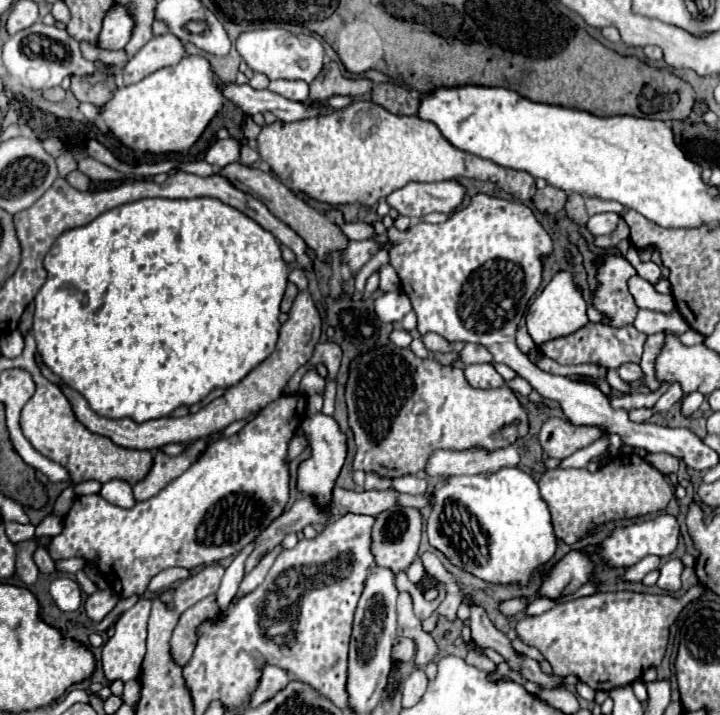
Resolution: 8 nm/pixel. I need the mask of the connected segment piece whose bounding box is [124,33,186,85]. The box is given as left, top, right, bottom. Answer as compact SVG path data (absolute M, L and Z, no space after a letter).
M172 33L158 35L152 41L148 41L130 59L130 63L126 63L124 85L136 83L162 67L176 65L176 63L180 63L180 59L184 59L184 55L186 55L184 43L180 43L180 39L176 39L176 35L172 35Z

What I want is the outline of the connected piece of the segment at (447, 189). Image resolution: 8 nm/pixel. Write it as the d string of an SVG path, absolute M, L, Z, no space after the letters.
M434 181L434 183L408 183L406 187L388 195L388 205L400 215L420 219L428 213L456 211L466 197L466 187L460 181Z

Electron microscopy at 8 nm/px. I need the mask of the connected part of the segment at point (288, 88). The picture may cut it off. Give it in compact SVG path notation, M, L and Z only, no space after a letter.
M278 79L278 81L270 81L268 89L290 101L306 101L308 99L308 83L304 83L304 81Z

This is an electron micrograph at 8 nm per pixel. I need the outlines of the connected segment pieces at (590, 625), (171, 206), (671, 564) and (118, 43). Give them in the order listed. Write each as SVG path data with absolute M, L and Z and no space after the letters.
M634 591L594 593L560 603L538 617L522 619L516 625L516 633L552 663L556 675L572 673L596 691L610 691L634 683L646 669L662 663L670 625L682 609L684 605L672 595L658 597Z
M196 197L196 199L138 199L136 203L124 203L120 207L114 207L106 213L102 213L100 217L96 217L92 223L84 225L84 227L76 227L76 229L70 229L66 233L62 233L56 243L52 245L52 249L48 251L46 259L44 259L44 267L48 271L48 279L46 283L42 285L42 289L38 291L36 295L36 311L34 311L34 325L32 325L32 331L34 331L34 337L36 337L36 343L38 343L38 353L42 357L42 361L46 363L48 369L52 369L68 387L72 387L74 391L78 391L80 395L84 395L90 403L90 407L102 415L102 417L112 417L112 419L120 419L120 417L130 417L138 423L142 421L148 421L148 419L158 419L158 417L166 417L170 415L176 407L180 405L194 405L198 401L202 401L212 389L228 389L236 383L240 383L254 367L258 367L276 347L276 341L278 341L278 331L280 331L280 303L282 303L282 297L284 297L284 291L286 291L286 285L288 285L288 273L290 273L290 267L288 263L282 259L282 251L280 251L280 245L276 241L276 237L272 233L268 233L266 229L262 229L258 223L254 223L250 217L246 217L244 213L240 213L238 209L222 203L220 199L214 199L214 197Z
M668 559L666 563L660 565L660 579L658 579L658 587L668 591L668 593L674 593L680 589L680 575L684 571L684 563L680 559Z
M112 3L102 19L102 29L96 39L96 45L106 51L124 49L134 29L136 29L136 19L128 9L128 5Z

